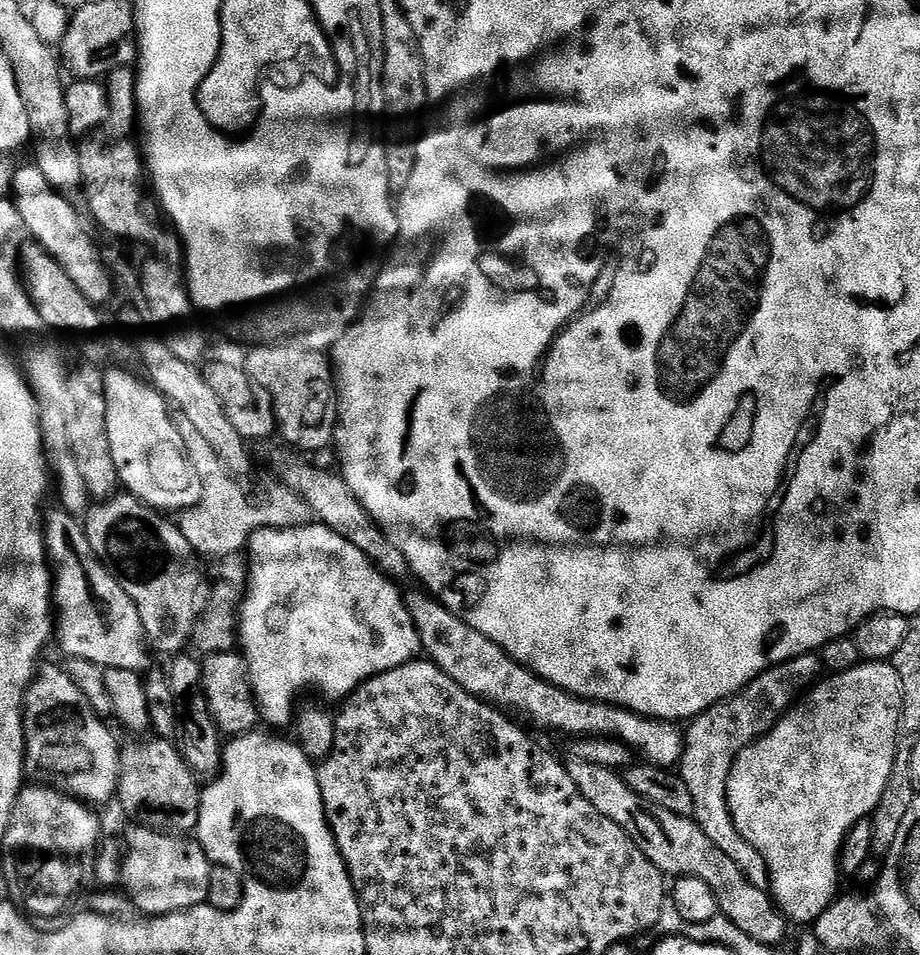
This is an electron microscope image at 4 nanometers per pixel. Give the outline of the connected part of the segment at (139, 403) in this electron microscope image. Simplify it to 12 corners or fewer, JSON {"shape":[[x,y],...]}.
{"shape":[[104,372],[121,485],[161,514],[202,498],[168,401]]}

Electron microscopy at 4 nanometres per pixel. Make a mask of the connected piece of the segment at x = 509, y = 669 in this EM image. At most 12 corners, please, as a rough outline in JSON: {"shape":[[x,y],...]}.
{"shape":[[435,596],[404,604],[423,655],[548,732],[620,740],[672,770],[679,723],[583,700],[523,668]]}

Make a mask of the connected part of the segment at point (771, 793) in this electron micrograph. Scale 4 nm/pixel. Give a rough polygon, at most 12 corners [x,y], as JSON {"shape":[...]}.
{"shape":[[888,662],[821,679],[734,762],[734,826],[793,925],[890,782]]}

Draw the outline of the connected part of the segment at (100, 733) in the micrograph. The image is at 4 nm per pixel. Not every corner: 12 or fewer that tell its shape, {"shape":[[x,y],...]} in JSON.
{"shape":[[63,667],[24,699],[24,770],[88,806],[120,750]]}

